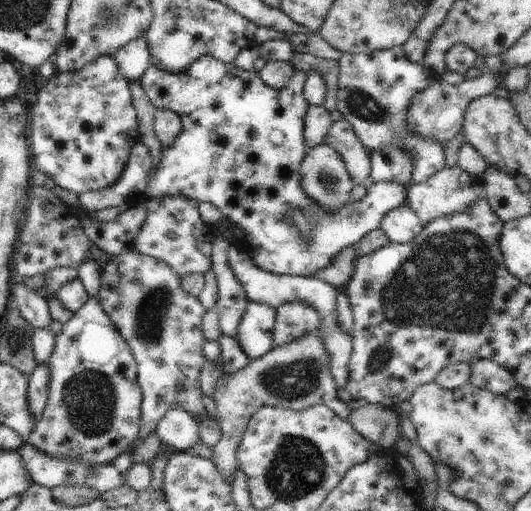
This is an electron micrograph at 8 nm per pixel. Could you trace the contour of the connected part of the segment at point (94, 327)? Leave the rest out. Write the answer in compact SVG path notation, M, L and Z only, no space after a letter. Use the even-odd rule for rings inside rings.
M100 297L89 298L88 302L63 324L62 331L55 336L48 368L50 394L40 420L25 441L26 446L30 444L46 456L68 458L72 462L82 462L94 468L100 464L110 464L138 440L143 394L137 379L137 362L126 340L102 310Z

